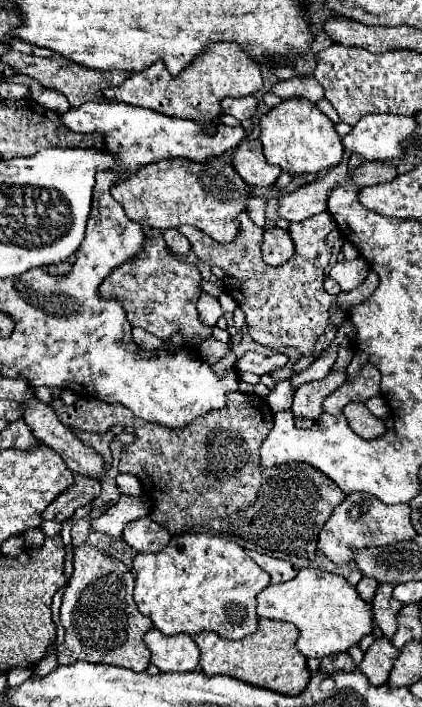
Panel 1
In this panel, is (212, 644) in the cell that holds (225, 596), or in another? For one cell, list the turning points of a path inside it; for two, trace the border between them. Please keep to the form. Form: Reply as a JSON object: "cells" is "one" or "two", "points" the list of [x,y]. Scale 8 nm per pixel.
{"cells":"two","points":[[193,636],[202,633],[202,631],[213,631],[220,635],[220,637],[224,637],[224,639],[238,640],[246,635],[255,633],[257,630]]}

